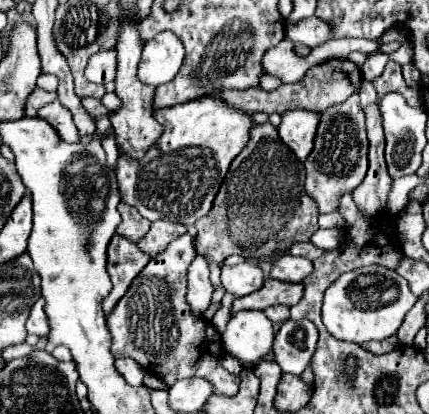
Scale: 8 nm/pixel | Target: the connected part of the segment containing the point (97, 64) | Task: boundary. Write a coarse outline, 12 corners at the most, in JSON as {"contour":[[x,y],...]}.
{"contour":[[116,50],[98,52],[86,78],[108,84],[116,76]]}

